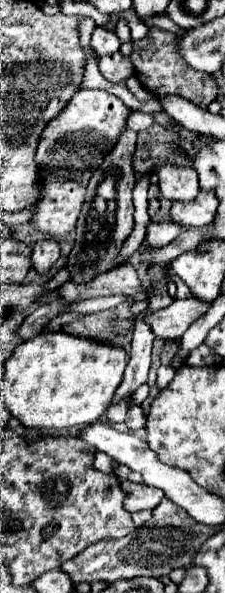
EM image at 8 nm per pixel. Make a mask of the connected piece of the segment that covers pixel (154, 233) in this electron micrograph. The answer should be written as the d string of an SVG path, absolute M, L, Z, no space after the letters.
M150 222L148 232L146 232L148 234L148 244L152 248L162 248L162 246L174 242L180 236L180 232L182 232L182 228L174 222L160 222L160 224Z

